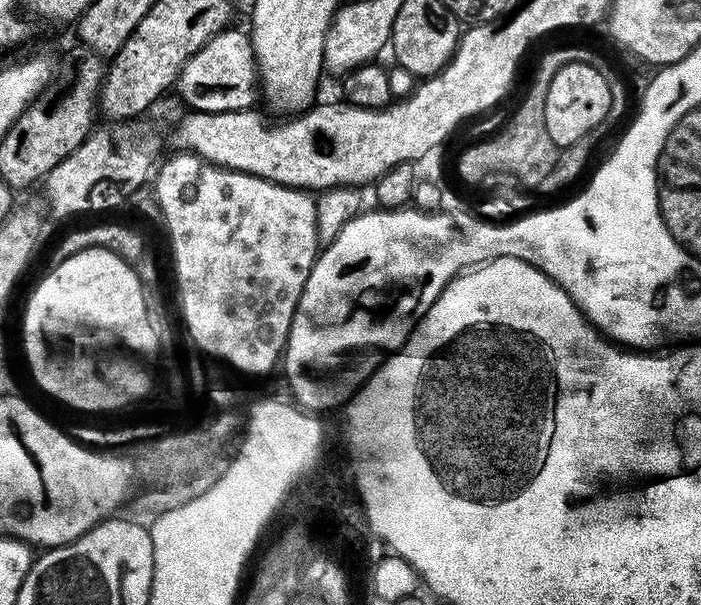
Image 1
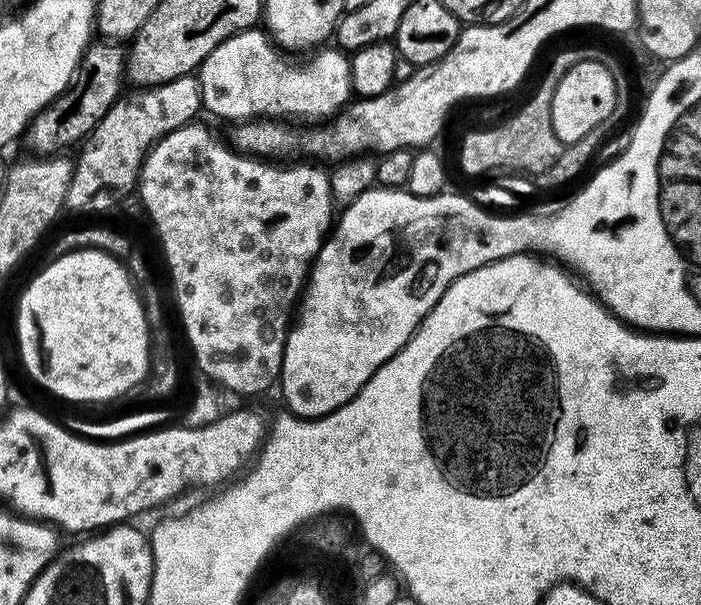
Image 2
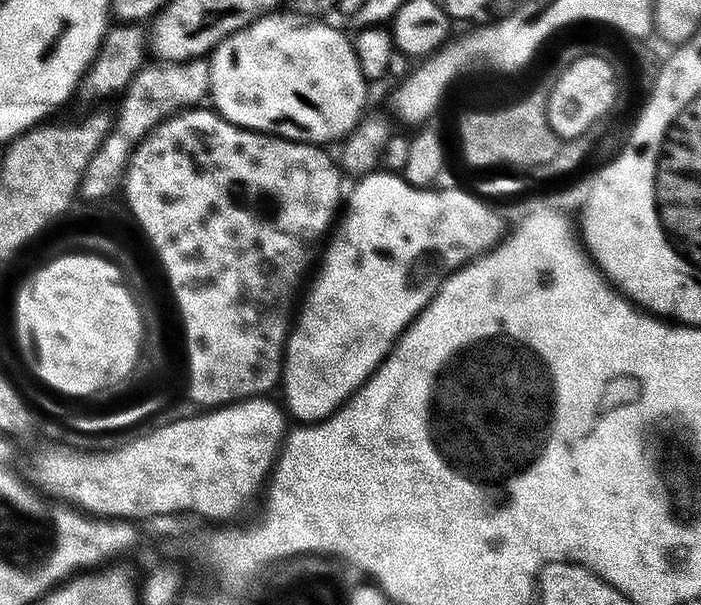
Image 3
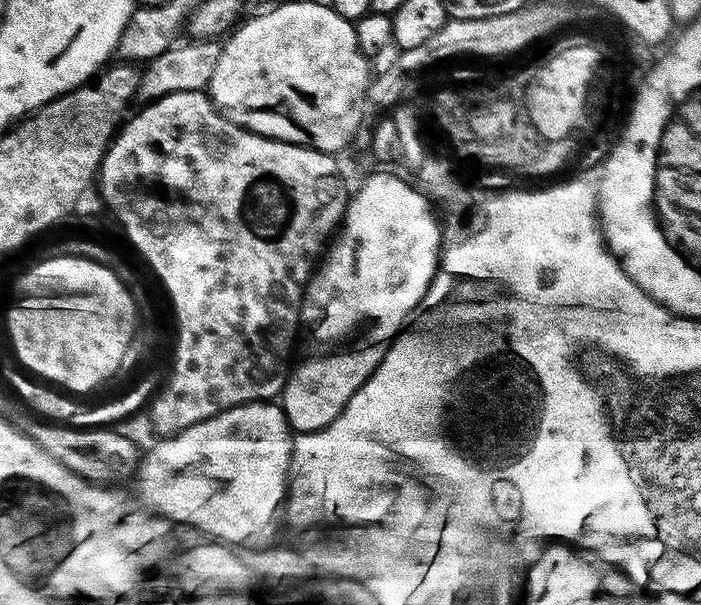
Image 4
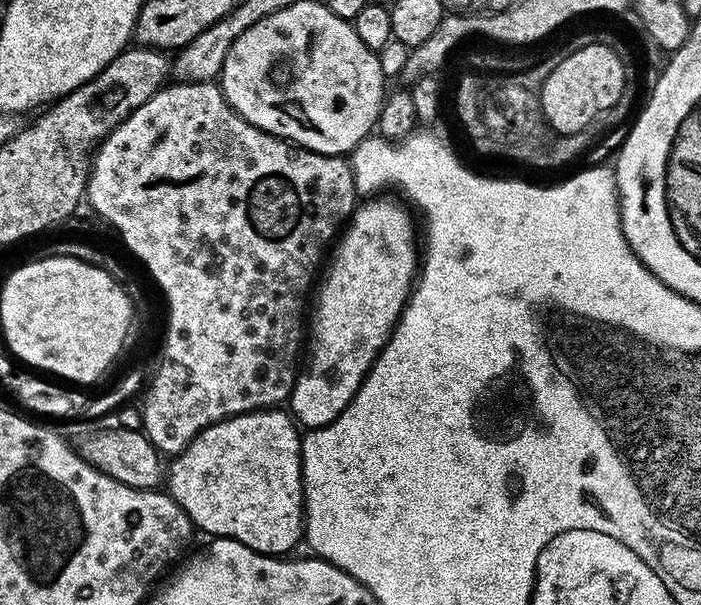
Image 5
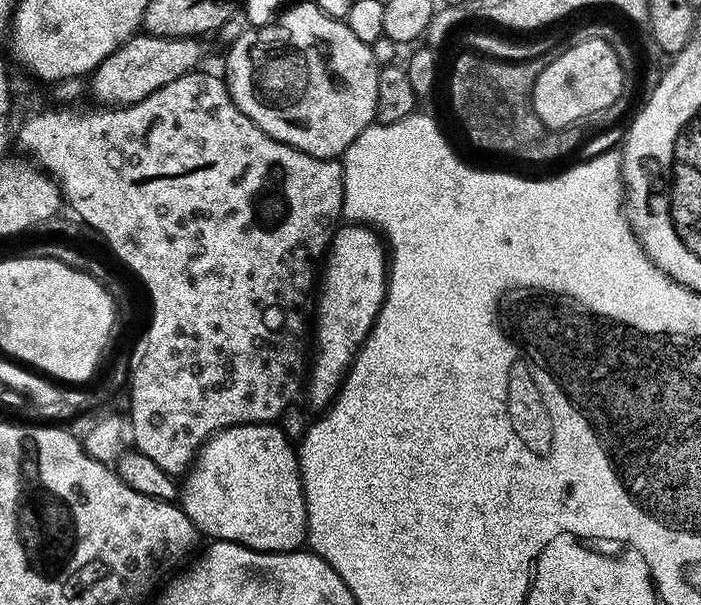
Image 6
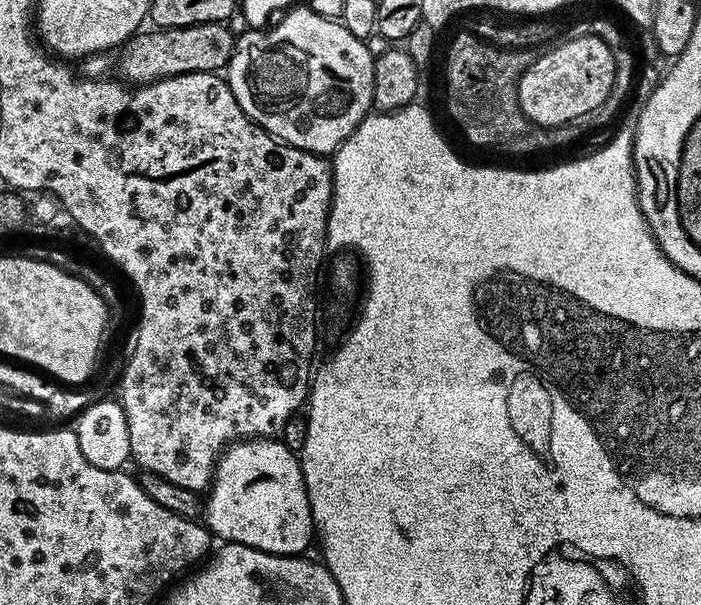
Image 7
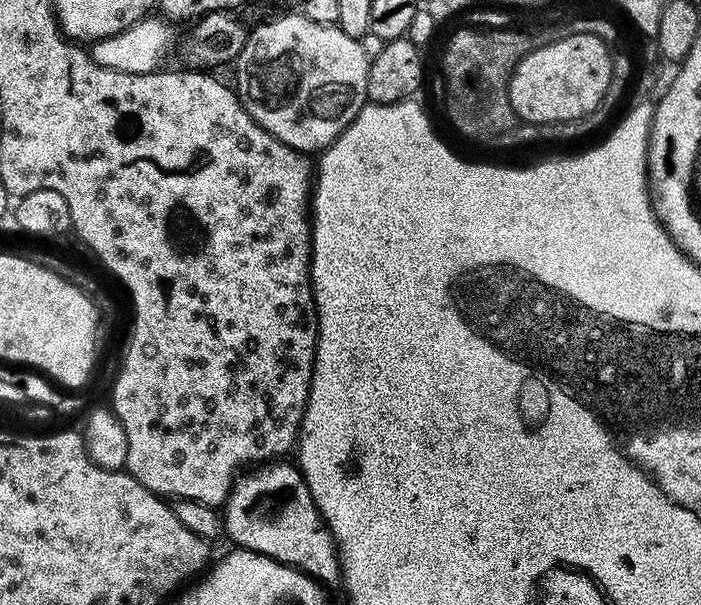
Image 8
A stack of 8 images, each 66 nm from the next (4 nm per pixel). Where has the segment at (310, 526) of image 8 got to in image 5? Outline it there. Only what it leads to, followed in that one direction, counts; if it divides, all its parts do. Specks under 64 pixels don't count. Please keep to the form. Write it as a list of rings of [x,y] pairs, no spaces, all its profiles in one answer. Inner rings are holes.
[[[260,408],[257,412],[243,412],[237,416],[226,418],[217,424],[211,424],[209,428],[203,428],[191,442],[184,447],[181,452],[177,452],[174,459],[166,468],[166,491],[175,500],[177,506],[191,519],[197,529],[200,528],[212,538],[227,538],[242,542],[250,550],[260,552],[264,556],[283,557],[296,543],[301,543],[302,537],[306,532],[306,521],[304,519],[304,482],[302,479],[302,465],[300,463],[300,446],[302,443],[302,432],[298,427],[297,421],[293,419],[287,411],[275,408]]]

